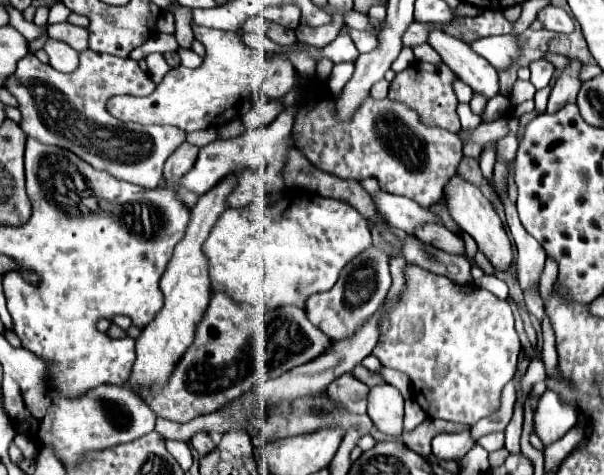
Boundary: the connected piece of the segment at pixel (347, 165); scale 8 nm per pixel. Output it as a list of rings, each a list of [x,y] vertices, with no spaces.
[[[311,81],[311,83],[303,85],[301,89],[305,89],[305,97],[315,97],[317,105],[309,113],[297,115],[293,135],[295,135],[295,145],[317,169],[331,173],[335,177],[353,179],[353,181],[375,177],[383,191],[409,197],[427,209],[431,209],[441,199],[443,183],[457,171],[457,165],[463,157],[463,153],[461,153],[463,143],[459,141],[459,135],[455,135],[447,129],[441,129],[441,127],[437,129],[437,127],[423,125],[419,121],[419,115],[415,115],[415,111],[411,111],[407,105],[391,103],[389,99],[373,101],[371,97],[365,99],[363,107],[359,107],[359,111],[351,119],[351,123],[337,123],[335,109],[333,109],[335,97],[329,97],[327,93],[323,93],[319,81]]]

